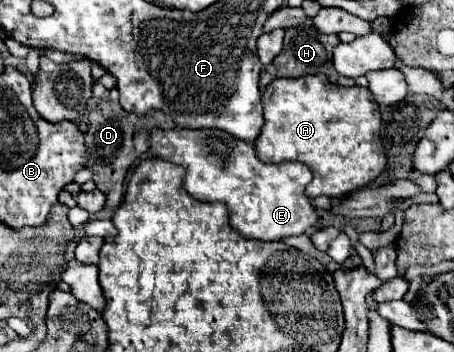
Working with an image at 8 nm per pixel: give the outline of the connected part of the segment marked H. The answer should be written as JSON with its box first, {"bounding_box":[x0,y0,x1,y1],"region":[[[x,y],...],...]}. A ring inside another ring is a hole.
{"bounding_box":[260,24,356,88],"region":[[[304,24],[298,28],[288,28],[286,36],[284,36],[284,50],[274,59],[272,64],[262,68],[260,74],[260,88],[266,88],[268,82],[272,82],[278,76],[289,77],[304,76],[304,74],[326,74],[330,82],[336,84],[344,84],[344,86],[354,86],[356,82],[344,76],[338,76],[334,66],[332,66],[332,50],[334,46],[340,44],[340,38],[336,34],[320,34],[318,30],[314,30],[312,24]],[[290,72],[290,74],[284,74]]]}

